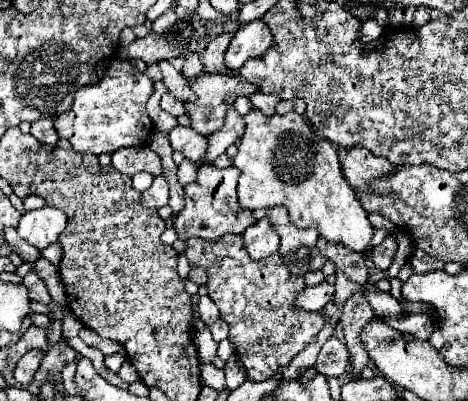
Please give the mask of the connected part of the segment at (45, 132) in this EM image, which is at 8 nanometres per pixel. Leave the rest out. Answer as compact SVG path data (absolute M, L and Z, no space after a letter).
M39 119L35 123L31 123L31 135L45 145L55 145L57 143L57 133L53 129L53 119Z

